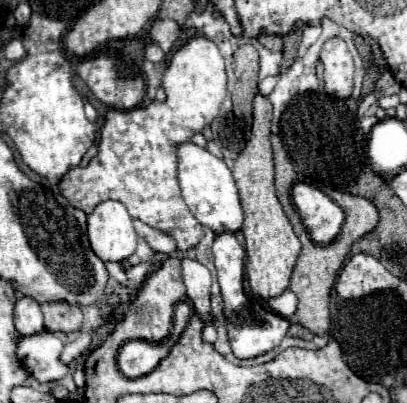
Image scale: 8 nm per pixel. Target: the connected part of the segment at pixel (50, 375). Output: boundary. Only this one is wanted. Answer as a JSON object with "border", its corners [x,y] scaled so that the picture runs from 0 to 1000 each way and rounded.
{"border":[[[98,824],[84,834],[54,834],[39,883],[59,918],[98,953],[143,948],[167,928],[167,903],[147,893],[152,844],[128,824]]]}

